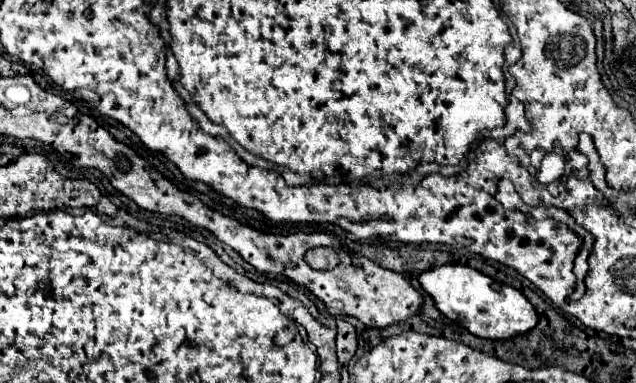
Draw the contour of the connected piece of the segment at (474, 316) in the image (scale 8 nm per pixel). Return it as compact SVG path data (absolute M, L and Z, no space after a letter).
M444 264L430 268L418 276L420 286L434 298L436 308L450 320L460 322L468 332L480 338L502 340L522 332L528 332L536 326L538 316L532 304L512 286L494 288L494 280L484 276L482 272L460 266L460 264Z

